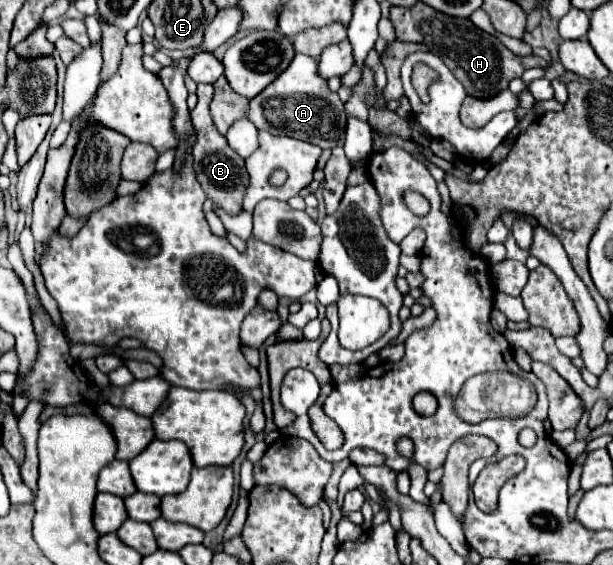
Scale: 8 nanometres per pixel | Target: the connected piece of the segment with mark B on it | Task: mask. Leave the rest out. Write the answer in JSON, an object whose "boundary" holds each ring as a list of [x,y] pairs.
{"boundary":[[[198,84],[196,94],[198,94],[198,104],[190,114],[192,114],[192,124],[198,130],[198,142],[194,146],[194,170],[196,170],[198,182],[204,186],[204,192],[208,198],[216,200],[228,214],[238,214],[242,210],[244,190],[248,188],[248,172],[244,170],[244,160],[228,146],[226,138],[216,130],[216,124],[210,118],[208,106],[212,100],[212,86]]]}

